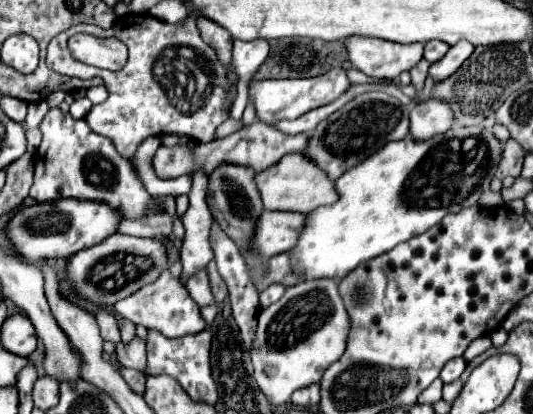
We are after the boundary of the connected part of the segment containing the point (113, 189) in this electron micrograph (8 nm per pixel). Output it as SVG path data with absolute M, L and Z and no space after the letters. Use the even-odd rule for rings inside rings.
M49 109L39 129L43 133L43 141L33 157L35 177L29 193L37 203L55 201L61 197L103 199L121 209L129 219L149 215L145 209L151 205L153 197L143 189L133 163L117 153L111 139L91 133L85 119L73 119L69 113L61 113L59 109Z

